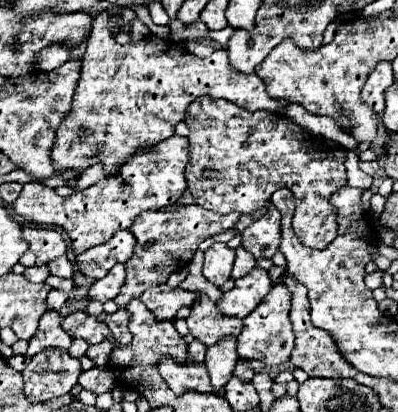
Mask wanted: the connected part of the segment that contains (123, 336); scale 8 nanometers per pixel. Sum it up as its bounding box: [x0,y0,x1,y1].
[104,309,132,345]

